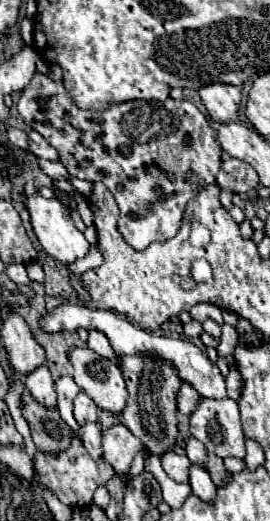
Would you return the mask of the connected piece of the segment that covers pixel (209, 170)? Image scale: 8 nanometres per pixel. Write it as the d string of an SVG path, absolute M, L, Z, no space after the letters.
M35 74L29 86L21 92L17 110L27 126L37 130L49 144L59 148L59 154L63 156L61 164L71 176L89 182L103 182L111 190L121 210L119 232L135 250L145 250L153 242L165 242L173 238L179 232L187 202L197 196L203 184L215 182L221 166L221 146L215 140L215 132L209 126L207 116L187 100L133 100L115 104L105 112L91 112L75 106L63 88L63 82L53 82L45 74Z

